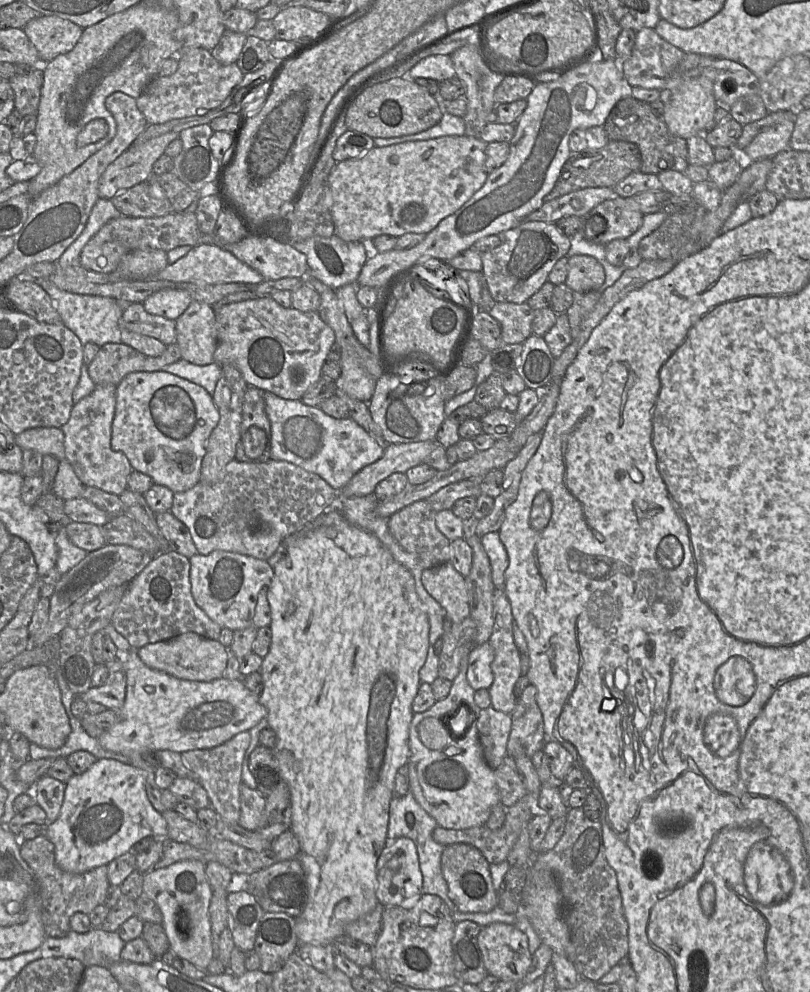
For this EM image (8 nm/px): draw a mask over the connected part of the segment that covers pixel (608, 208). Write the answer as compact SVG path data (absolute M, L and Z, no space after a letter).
M613 196L610 199L603 201L598 204L582 218L582 226L583 226L583 235L584 235L584 225L587 220L589 220L594 215L601 215L607 221L607 230L604 234L600 236L596 236L593 240L596 244L601 244L606 246L609 242L615 239L627 239L633 233L635 233L641 226L644 215L639 210L638 205L635 203L634 196L633 197L621 197L621 196Z

